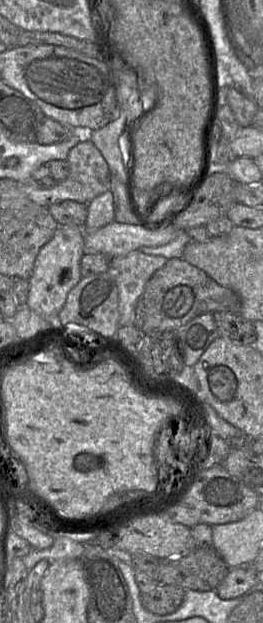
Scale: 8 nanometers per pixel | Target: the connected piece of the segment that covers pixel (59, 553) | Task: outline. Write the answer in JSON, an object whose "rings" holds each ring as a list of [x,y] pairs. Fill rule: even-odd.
{"rings":[[[55,535],[51,547],[46,549],[32,549],[22,560],[30,571],[40,560],[47,560],[49,565],[57,560],[74,560],[81,557],[84,544],[68,537]]]}

